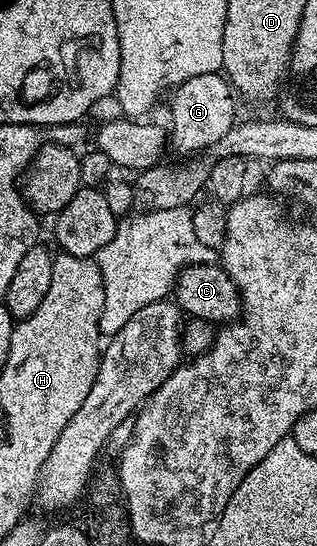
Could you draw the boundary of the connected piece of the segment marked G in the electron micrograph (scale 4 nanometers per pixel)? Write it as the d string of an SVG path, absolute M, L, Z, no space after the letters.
M221 72L209 73L208 75L196 75L196 79L188 79L183 85L177 86L173 90L174 98L170 101L170 121L174 124L172 129L172 145L179 149L182 155L193 155L197 151L215 143L216 139L221 139L228 130L236 124L234 117L234 101L236 93L231 88L230 82Z

